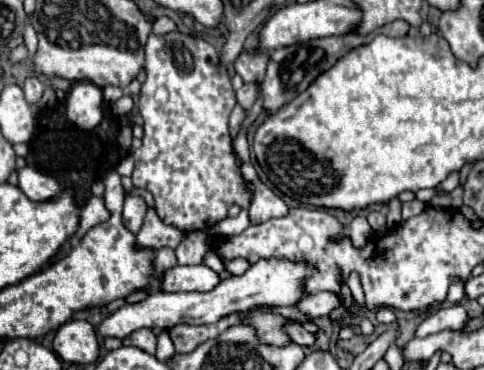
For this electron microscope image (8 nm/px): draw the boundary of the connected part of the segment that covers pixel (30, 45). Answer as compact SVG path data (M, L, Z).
M29 22L25 24L25 30L23 30L23 40L25 40L27 50L33 54L33 50L37 48L37 34L35 34L35 30L33 30L33 26L31 26Z

